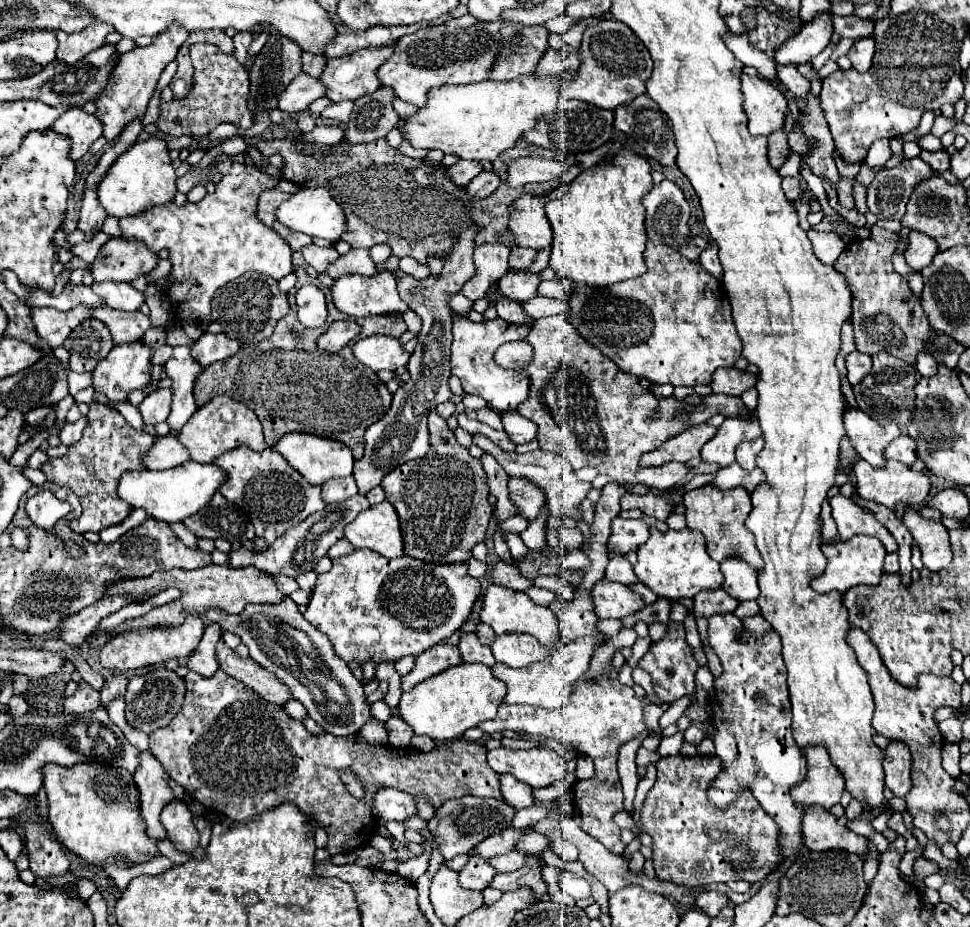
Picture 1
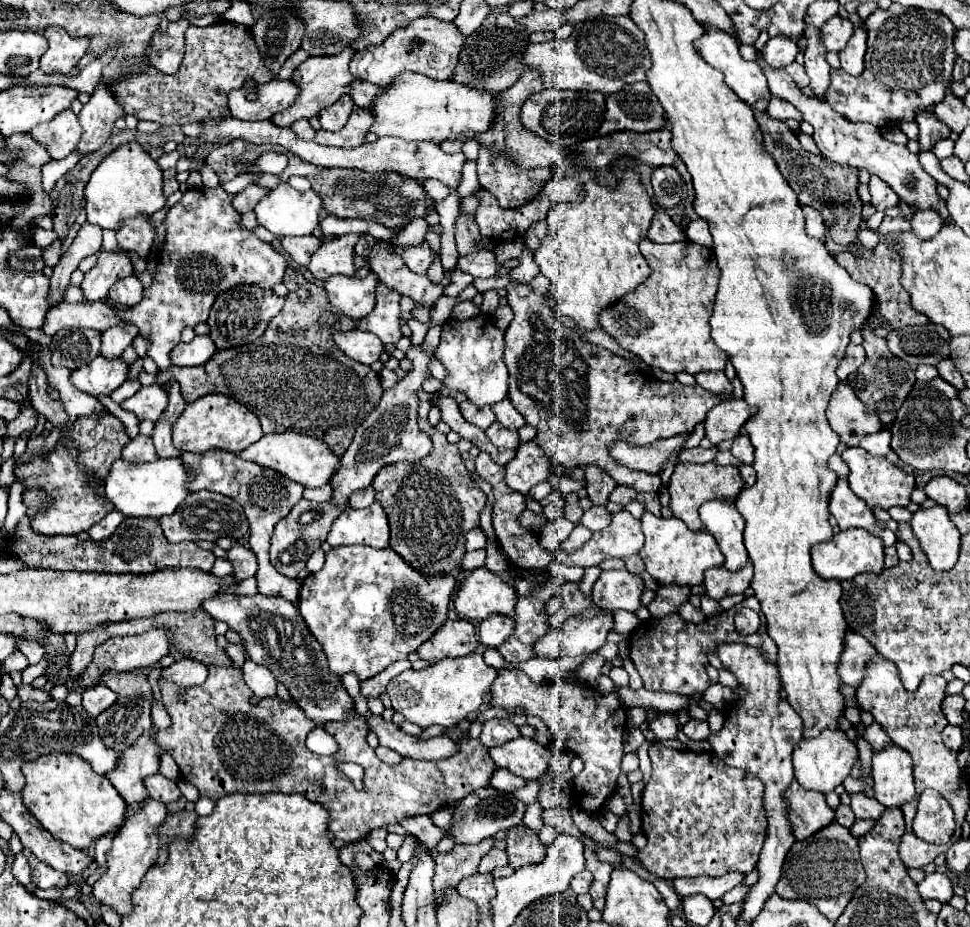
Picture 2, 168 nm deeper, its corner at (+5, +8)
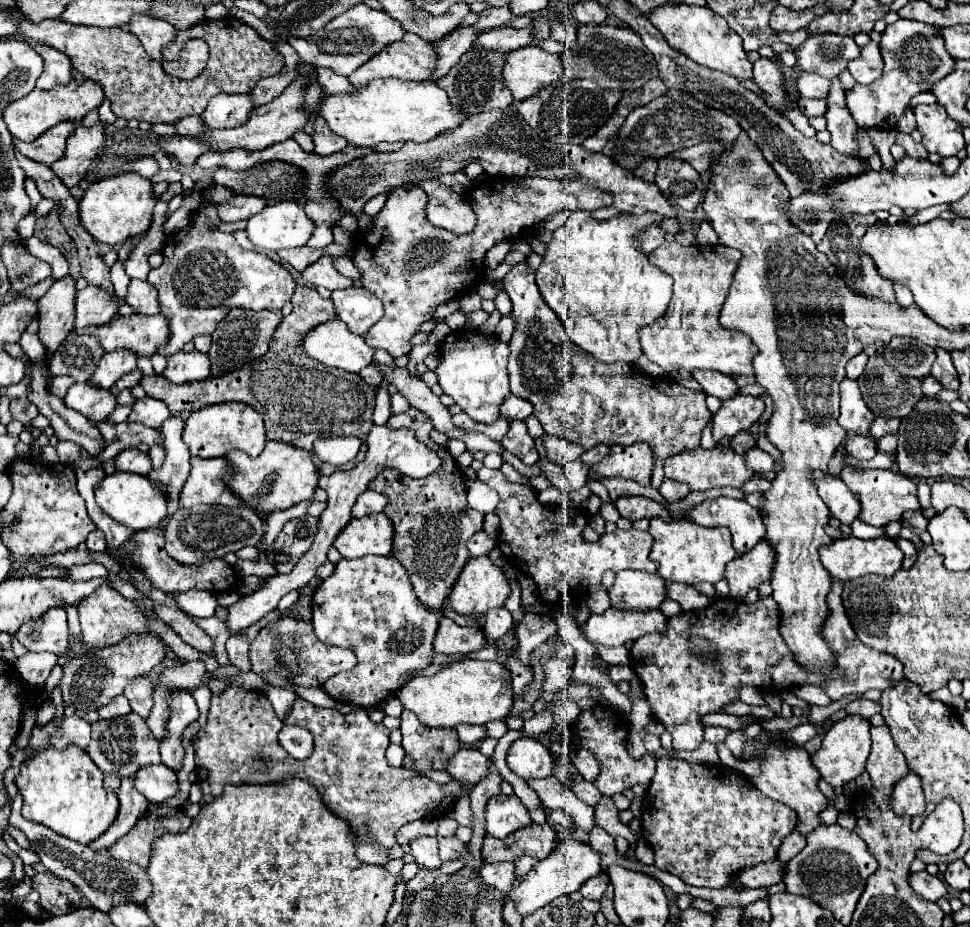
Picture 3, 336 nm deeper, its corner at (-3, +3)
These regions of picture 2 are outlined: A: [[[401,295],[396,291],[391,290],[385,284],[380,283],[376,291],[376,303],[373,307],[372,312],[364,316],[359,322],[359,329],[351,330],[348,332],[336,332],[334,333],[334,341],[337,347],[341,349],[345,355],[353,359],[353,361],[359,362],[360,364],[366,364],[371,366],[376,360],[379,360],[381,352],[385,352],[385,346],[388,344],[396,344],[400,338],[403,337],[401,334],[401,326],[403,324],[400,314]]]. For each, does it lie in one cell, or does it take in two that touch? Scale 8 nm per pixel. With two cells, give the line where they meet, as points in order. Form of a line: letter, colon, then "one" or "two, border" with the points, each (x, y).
A: two, border (359, 329), (372, 331), (385, 345)

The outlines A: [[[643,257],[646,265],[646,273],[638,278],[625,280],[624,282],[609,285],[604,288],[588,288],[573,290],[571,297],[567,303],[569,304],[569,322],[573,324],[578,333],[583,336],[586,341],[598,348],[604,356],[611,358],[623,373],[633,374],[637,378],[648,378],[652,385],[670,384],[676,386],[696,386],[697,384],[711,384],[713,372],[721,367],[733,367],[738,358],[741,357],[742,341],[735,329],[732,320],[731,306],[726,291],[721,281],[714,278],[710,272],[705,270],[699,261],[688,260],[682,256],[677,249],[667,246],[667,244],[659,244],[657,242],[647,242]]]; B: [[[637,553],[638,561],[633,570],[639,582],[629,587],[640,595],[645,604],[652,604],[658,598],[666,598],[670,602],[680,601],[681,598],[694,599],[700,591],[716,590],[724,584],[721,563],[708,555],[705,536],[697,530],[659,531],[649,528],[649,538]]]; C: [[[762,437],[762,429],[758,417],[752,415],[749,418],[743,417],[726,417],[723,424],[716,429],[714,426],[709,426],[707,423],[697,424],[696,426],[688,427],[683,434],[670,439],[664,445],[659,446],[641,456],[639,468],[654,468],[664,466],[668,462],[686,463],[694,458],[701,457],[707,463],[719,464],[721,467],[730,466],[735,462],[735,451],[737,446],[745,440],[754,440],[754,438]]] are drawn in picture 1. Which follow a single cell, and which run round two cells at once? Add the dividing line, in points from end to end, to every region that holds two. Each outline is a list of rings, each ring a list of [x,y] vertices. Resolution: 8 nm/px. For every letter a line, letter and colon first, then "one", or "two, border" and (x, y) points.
A: one
B: two, border (639, 580), (649, 587), (659, 597)
C: two, border (717, 429), (714, 435), (700, 449), (701, 456)

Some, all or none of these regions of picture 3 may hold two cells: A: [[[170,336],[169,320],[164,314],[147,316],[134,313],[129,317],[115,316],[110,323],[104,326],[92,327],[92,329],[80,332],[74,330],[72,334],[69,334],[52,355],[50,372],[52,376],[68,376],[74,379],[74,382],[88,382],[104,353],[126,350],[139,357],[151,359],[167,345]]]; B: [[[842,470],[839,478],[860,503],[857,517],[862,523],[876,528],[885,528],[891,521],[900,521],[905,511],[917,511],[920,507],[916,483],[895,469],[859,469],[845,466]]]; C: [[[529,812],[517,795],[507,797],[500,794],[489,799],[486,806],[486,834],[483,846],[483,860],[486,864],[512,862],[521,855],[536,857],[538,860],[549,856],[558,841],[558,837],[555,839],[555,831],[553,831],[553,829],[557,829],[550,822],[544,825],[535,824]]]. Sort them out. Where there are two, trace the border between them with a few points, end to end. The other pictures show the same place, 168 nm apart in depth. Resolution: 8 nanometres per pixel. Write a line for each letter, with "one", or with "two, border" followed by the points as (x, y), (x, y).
A: two, border (74, 332), (87, 333), (94, 336), (105, 352)
B: one
C: two, border (533, 823), (523, 826), (501, 838), (486, 834)

